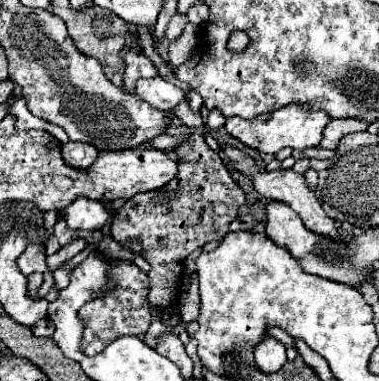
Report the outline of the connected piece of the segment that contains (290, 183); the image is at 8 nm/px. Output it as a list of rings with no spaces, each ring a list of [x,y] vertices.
[[[223,145],[223,151],[229,155],[231,165],[233,165],[237,171],[241,171],[241,173],[253,177],[255,189],[257,189],[263,197],[273,199],[273,201],[283,201],[283,203],[287,203],[287,205],[289,205],[289,207],[301,217],[303,225],[305,225],[309,231],[313,231],[313,233],[317,233],[317,235],[323,235],[323,237],[329,237],[329,239],[337,239],[337,241],[341,239],[341,235],[339,235],[339,231],[337,231],[333,219],[325,215],[321,203],[319,203],[317,197],[315,197],[315,191],[311,191],[311,189],[307,187],[303,175],[299,175],[299,173],[295,173],[295,171],[291,171],[291,169],[287,169],[287,171],[277,169],[277,171],[271,171],[271,173],[267,173],[267,171],[259,171],[259,169],[255,167],[255,161],[253,161],[251,157],[247,157],[245,153],[241,153],[239,149]]]

